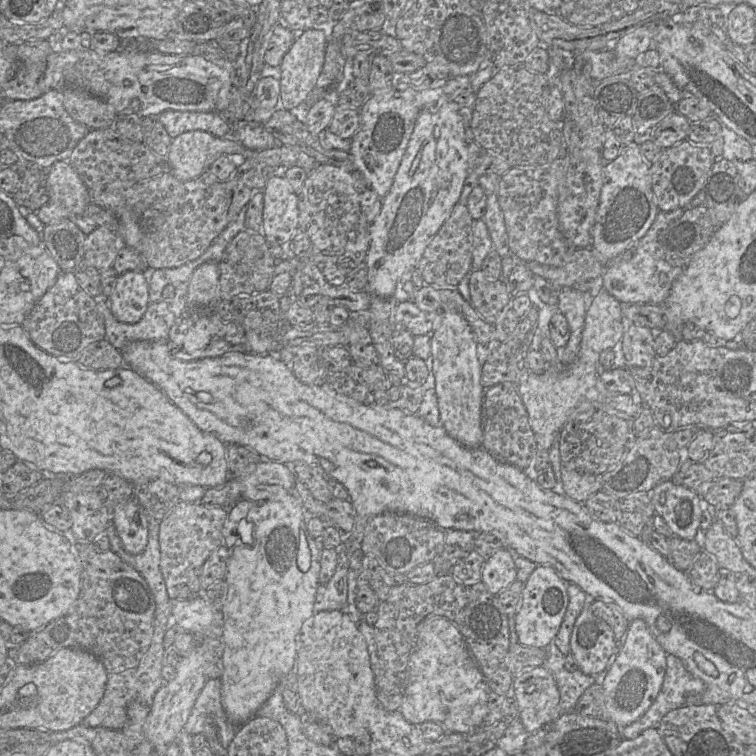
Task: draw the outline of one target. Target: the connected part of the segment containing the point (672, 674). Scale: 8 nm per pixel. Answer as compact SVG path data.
M667 654L666 673L656 699L640 718L620 729L622 739L633 739L648 728L657 728L669 711L686 705L688 696L699 695L706 687L687 671L680 658Z

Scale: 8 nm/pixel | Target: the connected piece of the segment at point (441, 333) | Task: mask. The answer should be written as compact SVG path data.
M441 312L439 326L432 332L430 340L441 425L462 445L468 448L481 447L485 388L481 384L482 365L472 329L461 314Z

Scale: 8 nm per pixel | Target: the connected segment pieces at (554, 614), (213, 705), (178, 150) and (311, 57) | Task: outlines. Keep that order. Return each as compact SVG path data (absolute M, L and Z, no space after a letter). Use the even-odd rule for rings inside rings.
M538 565L524 584L521 602L515 614L519 643L527 647L547 648L556 637L569 603L567 583L549 565Z
M208 679L184 725L184 732L192 736L200 733L205 737L217 736L228 750L238 728L228 719L223 708L221 679Z
M194 130L172 139L167 155L168 170L179 180L199 177L221 155L242 155L246 148L233 136L216 137Z
M314 27L296 36L294 43L287 51L280 68L280 104L285 110L298 110L315 87L324 63L328 43L328 28Z

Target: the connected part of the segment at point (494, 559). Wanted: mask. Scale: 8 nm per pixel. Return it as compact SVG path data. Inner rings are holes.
M500 549L486 559L481 580L491 594L496 596L517 580L514 556L510 549Z

